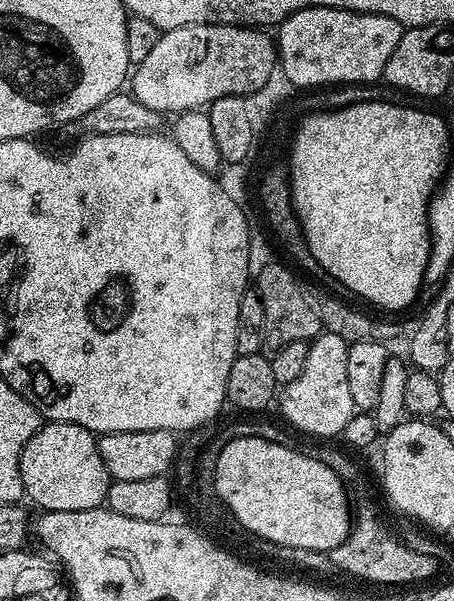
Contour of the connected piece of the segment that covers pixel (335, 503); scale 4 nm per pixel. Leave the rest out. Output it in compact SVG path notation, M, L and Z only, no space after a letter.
M241 437L239 440L231 441L229 445L221 450L221 455L217 458L215 465L214 494L231 511L233 517L239 523L240 528L249 532L254 538L267 540L276 543L279 547L300 547L301 549L321 551L330 553L337 545L344 543L353 531L353 514L349 506L349 491L344 481L339 479L337 473L321 461L314 460L301 450L294 451L282 445L275 445L272 441L265 441L261 437Z

